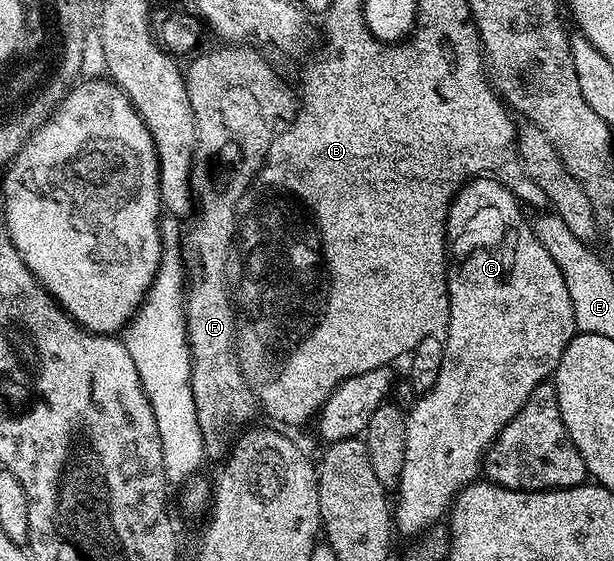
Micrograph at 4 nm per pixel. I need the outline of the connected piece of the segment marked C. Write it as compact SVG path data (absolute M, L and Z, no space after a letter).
M477 177L476 180L469 181L461 188L460 192L452 199L448 209L448 243L450 246L450 261L454 266L454 283L448 286L448 302L450 303L450 315L448 316L448 328L444 342L444 358L442 359L442 371L438 371L438 383L428 393L419 394L415 398L416 406L407 410L408 426L406 427L406 459L400 468L400 479L395 486L394 492L394 525L400 529L409 539L415 539L424 532L425 529L432 528L441 520L440 516L447 514L451 510L453 501L463 489L472 484L481 476L484 464L484 455L489 447L492 446L496 436L512 419L522 411L526 399L534 391L534 387L545 384L555 374L558 363L562 359L562 351L570 343L570 339L575 337L578 330L574 317L574 306L570 301L570 294L566 289L566 281L562 277L558 264L546 251L546 247L539 242L536 237L536 230L524 218L524 213L520 210L520 205L516 202L515 192L505 186L495 177Z

